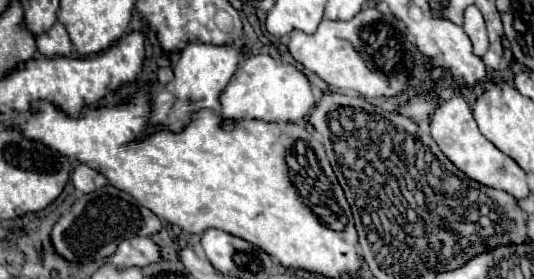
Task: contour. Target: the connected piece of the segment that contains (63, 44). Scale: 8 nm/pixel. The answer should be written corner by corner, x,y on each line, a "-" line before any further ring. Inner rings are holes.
56,22
48,32
36,36
36,48
42,56
68,56
72,52
72,42
68,32
60,22

